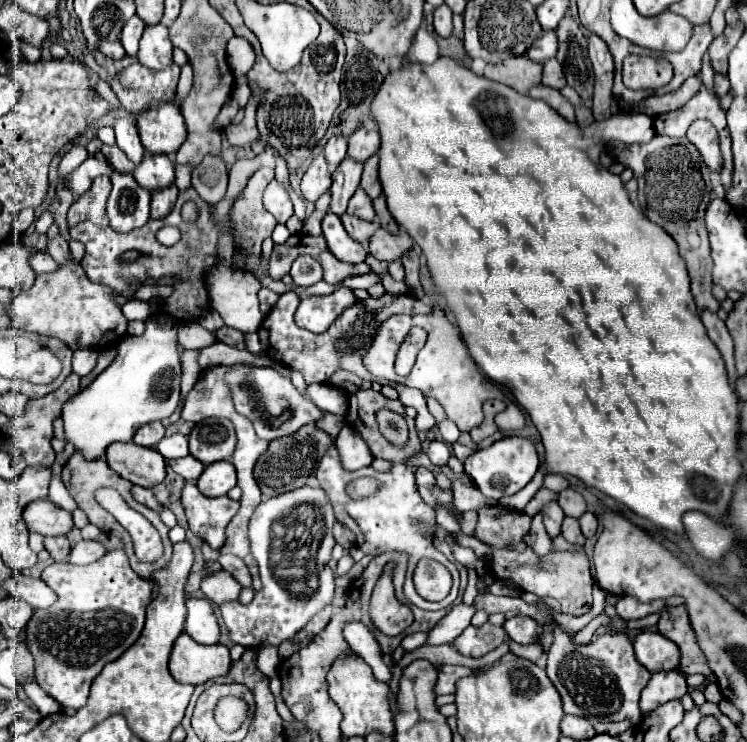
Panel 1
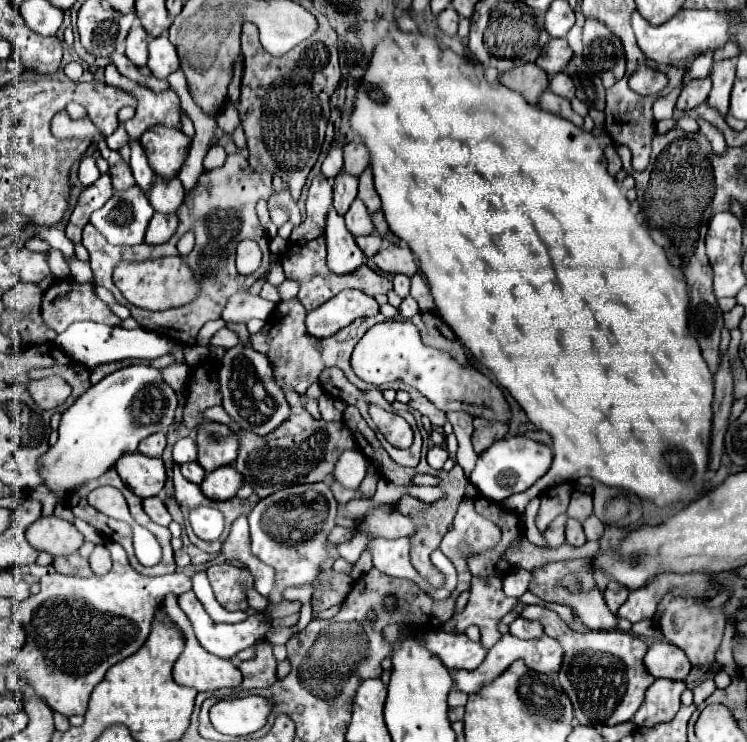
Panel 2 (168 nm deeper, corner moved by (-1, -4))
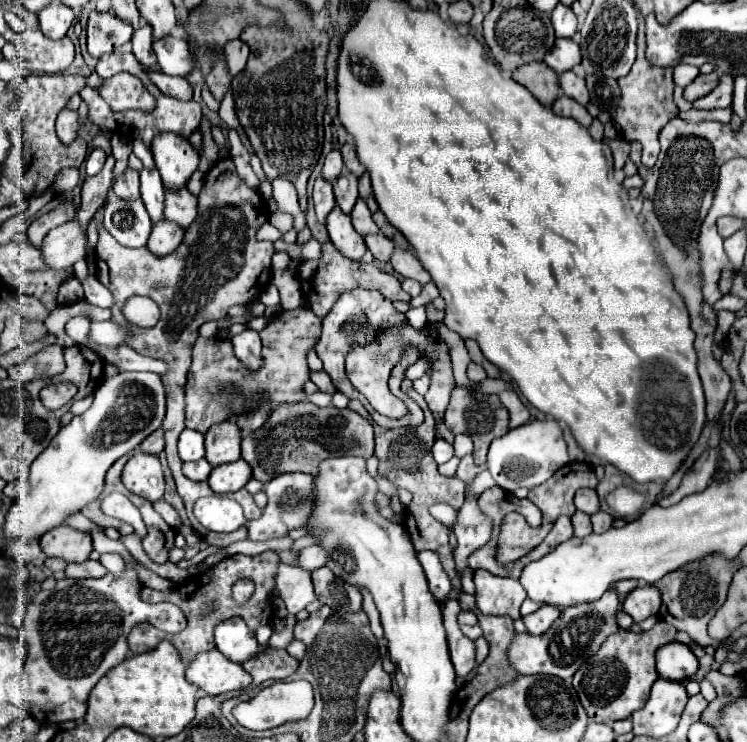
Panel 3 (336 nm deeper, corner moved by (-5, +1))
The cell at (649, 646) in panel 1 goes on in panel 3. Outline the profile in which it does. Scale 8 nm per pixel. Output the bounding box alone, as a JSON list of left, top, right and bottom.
[657,643,699,681]

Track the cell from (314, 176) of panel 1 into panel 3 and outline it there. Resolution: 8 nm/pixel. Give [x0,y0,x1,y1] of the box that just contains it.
[313,177,335,223]

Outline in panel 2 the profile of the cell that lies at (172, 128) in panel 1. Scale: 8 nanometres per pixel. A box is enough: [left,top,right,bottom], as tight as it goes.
[141,126,191,178]

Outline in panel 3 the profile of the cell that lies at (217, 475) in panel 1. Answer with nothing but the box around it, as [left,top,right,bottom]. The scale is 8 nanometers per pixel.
[207,459,253,493]

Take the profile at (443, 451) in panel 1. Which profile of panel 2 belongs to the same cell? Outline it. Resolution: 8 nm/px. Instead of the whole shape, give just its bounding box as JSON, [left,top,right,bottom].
[427,446,449,470]

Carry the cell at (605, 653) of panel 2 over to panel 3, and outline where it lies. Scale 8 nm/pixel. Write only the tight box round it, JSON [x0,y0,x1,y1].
[573,621,677,723]

